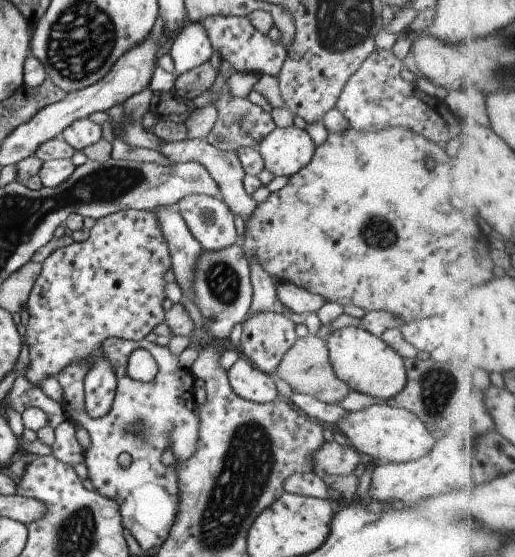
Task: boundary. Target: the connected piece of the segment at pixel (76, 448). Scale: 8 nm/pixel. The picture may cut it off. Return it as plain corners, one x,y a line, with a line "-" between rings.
63,421
54,433
55,442
51,446
51,456
69,465
85,461
84,449
79,445
75,427
71,422

